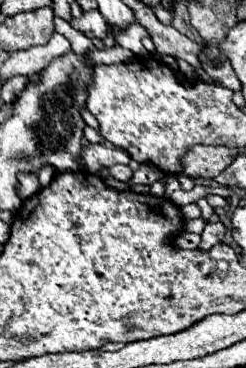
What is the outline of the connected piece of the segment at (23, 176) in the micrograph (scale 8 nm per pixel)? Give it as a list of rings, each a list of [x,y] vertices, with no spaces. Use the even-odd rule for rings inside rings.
[[[17,173],[17,195],[21,199],[29,199],[31,195],[35,195],[41,185],[39,185],[39,179],[37,179],[37,173]]]

